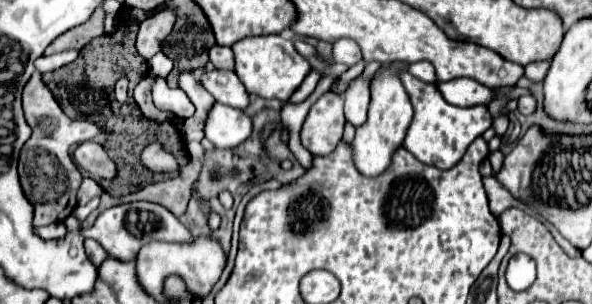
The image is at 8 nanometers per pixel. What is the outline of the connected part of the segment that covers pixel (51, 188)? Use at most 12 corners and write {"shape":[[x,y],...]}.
{"shape":[[38,71],[22,103],[32,137],[18,165],[34,225],[76,207],[72,147],[100,133],[66,117]]}

